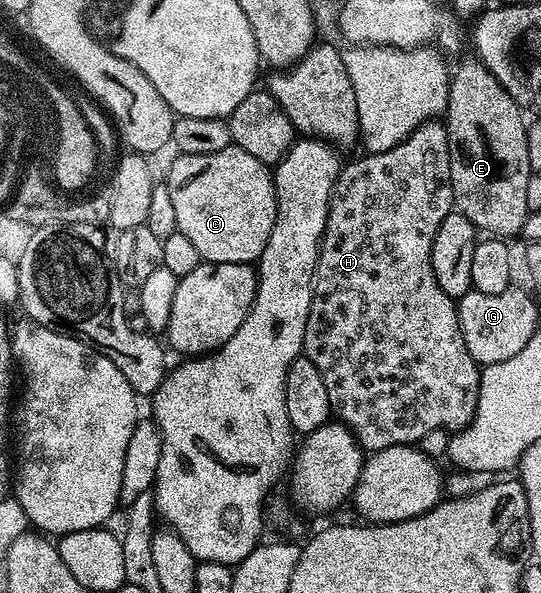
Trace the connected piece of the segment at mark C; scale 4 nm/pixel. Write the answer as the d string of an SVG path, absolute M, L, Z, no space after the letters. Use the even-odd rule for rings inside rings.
M235 146L218 150L218 154L180 154L168 168L166 183L174 214L178 214L177 232L186 234L197 248L201 261L210 264L252 264L259 261L262 250L274 230L276 217L276 181L269 165L258 162L254 154Z

